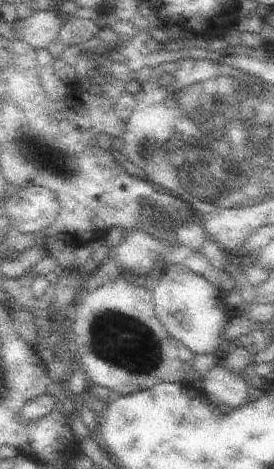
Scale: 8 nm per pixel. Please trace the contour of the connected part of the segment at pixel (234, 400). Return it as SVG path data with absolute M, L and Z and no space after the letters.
M223 358L199 383L199 388L208 396L214 406L226 409L240 408L250 401L248 390L251 382L242 372L229 370L223 364Z

